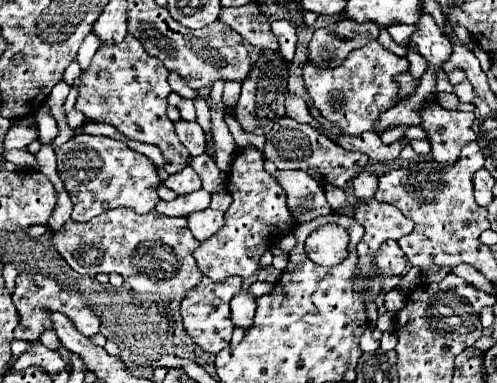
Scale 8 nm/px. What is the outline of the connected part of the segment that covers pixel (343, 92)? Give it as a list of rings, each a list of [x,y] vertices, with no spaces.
[[[372,41],[362,49],[354,49],[354,53],[350,53],[350,57],[346,57],[346,61],[336,69],[318,69],[308,61],[302,69],[302,77],[306,91],[314,101],[314,107],[322,113],[324,119],[334,123],[340,133],[348,135],[354,131],[366,131],[368,125],[372,125],[372,131],[376,131],[374,121],[378,121],[384,111],[400,101],[398,83],[394,81],[394,77],[408,71],[410,63],[404,57],[394,55],[386,51],[378,41]]]

